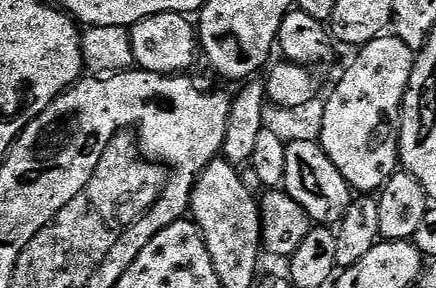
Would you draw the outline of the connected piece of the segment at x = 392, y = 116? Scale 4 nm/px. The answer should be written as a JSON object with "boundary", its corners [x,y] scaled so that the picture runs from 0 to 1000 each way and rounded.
{"boundary":[[[874,125],[858,139],[849,139],[839,156],[823,163],[819,188],[826,191],[810,208],[807,233],[782,264],[780,288],[761,313],[761,330],[748,340],[743,358],[745,413],[739,417],[739,451],[729,490],[739,517],[745,521],[748,542],[766,563],[766,580],[775,583],[775,597],[784,604],[810,663],[869,667],[874,653],[890,635],[892,611],[911,601],[913,590],[913,566],[917,556],[917,399],[927,365],[927,323],[936,313],[945,240],[954,219],[954,188],[950,184],[947,163],[933,160],[929,146],[906,125]]]}

